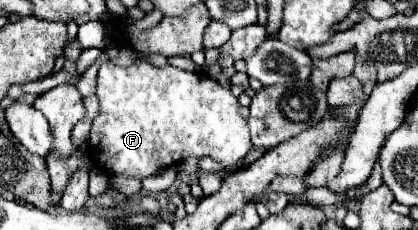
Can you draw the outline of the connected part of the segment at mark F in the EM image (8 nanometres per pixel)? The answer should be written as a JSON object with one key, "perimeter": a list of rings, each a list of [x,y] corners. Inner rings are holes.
{"perimeter":[[[105,61],[101,63],[97,75],[97,97],[99,115],[93,119],[89,151],[97,161],[95,165],[109,171],[111,177],[125,175],[143,179],[157,173],[159,169],[173,167],[191,155],[207,155],[225,167],[237,167],[253,147],[249,137],[249,125],[247,119],[241,115],[241,105],[237,97],[203,73],[189,73],[171,65],[159,69],[145,61],[135,61],[129,67],[119,67],[111,61]]]}

